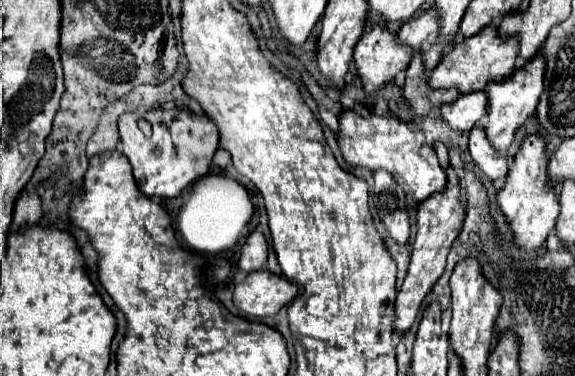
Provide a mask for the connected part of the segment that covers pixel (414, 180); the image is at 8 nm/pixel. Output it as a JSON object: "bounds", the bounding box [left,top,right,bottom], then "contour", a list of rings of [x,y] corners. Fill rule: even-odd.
{"bounds":[336,108,446,206],"contour":[[[374,108],[362,116],[356,110],[344,110],[340,114],[340,126],[336,132],[338,146],[342,156],[348,164],[366,166],[370,170],[384,168],[388,170],[396,182],[404,188],[408,206],[420,204],[424,198],[432,196],[434,192],[442,192],[446,188],[446,174],[436,158],[436,152],[426,142],[422,130],[412,130],[404,120],[388,114],[378,114]]]}

